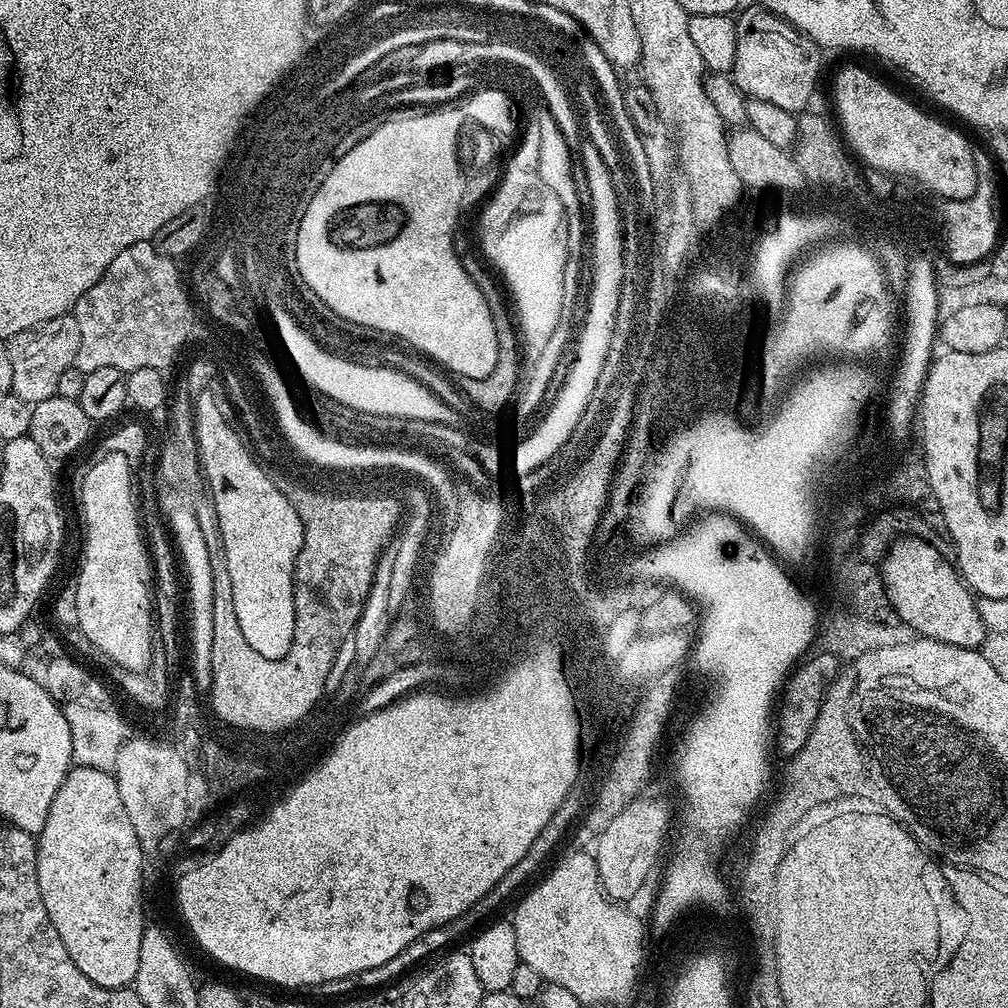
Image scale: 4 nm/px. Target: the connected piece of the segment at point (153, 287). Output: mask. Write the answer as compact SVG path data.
M151 240L134 242L134 246L126 246L110 266L106 266L106 274L78 298L74 315L78 322L78 331L82 334L82 342L78 342L78 354L74 367L82 373L102 370L102 366L114 366L114 370L122 373L142 370L143 368L167 369L173 363L172 352L184 339L188 328L188 309L184 302L187 291L185 281L180 281L180 272L176 269L177 261L171 256L158 254Z

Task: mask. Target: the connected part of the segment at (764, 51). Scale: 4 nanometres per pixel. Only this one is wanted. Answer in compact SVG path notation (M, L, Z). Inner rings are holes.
M759 6L746 8L735 17L738 46L730 73L733 82L745 97L770 102L793 114L803 113L811 105L808 103L820 80L820 45L770 10Z

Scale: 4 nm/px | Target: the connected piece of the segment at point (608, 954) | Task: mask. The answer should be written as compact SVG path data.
M573 851L570 856L566 857L537 888L529 887L523 895L519 897L520 905L516 908L516 913L510 916L510 923L514 926L514 938L518 938L518 954L520 959L526 966L530 966L533 970L538 970L538 974L542 974L545 982L557 984L558 986L566 986L566 990L570 990L581 1000L585 1006L592 1004L604 1004L607 1000L624 1000L632 992L632 987L636 984L636 967L644 960L644 928L646 932L646 924L639 920L635 911L627 912L623 903L611 899L604 887L600 884L600 875L596 869L595 855L587 852Z

